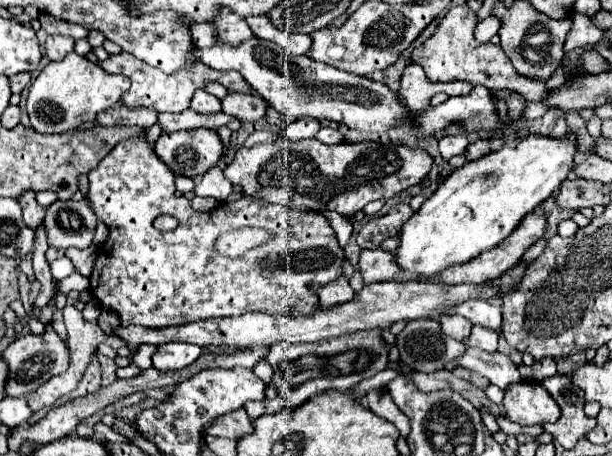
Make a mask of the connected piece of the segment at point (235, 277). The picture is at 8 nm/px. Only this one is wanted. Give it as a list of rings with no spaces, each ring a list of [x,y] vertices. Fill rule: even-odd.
[[[132,137],[120,141],[90,173],[90,207],[98,221],[106,223],[110,235],[98,249],[94,271],[90,275],[90,289],[104,309],[118,313],[122,325],[142,327],[172,327],[186,325],[208,317],[234,317],[250,311],[262,311],[270,315],[308,315],[318,309],[318,295],[308,287],[312,283],[324,285],[340,277],[344,251],[338,245],[336,233],[330,221],[320,213],[290,211],[284,205],[262,201],[250,195],[240,197],[232,203],[222,203],[214,211],[198,213],[190,207],[190,201],[178,197],[174,187],[174,173],[158,161],[146,137]],[[158,215],[172,215],[178,219],[178,227],[170,233],[154,229],[152,221]],[[240,227],[260,227],[270,231],[274,237],[250,249],[246,255],[230,259],[216,251],[216,239]]]

